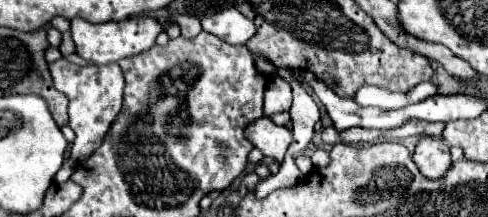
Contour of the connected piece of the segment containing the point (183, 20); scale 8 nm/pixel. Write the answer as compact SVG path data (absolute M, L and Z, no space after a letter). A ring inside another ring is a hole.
M178 16L176 18L180 30L182 30L182 36L184 38L194 38L202 32L202 26L200 26L200 20L194 18L194 16Z

